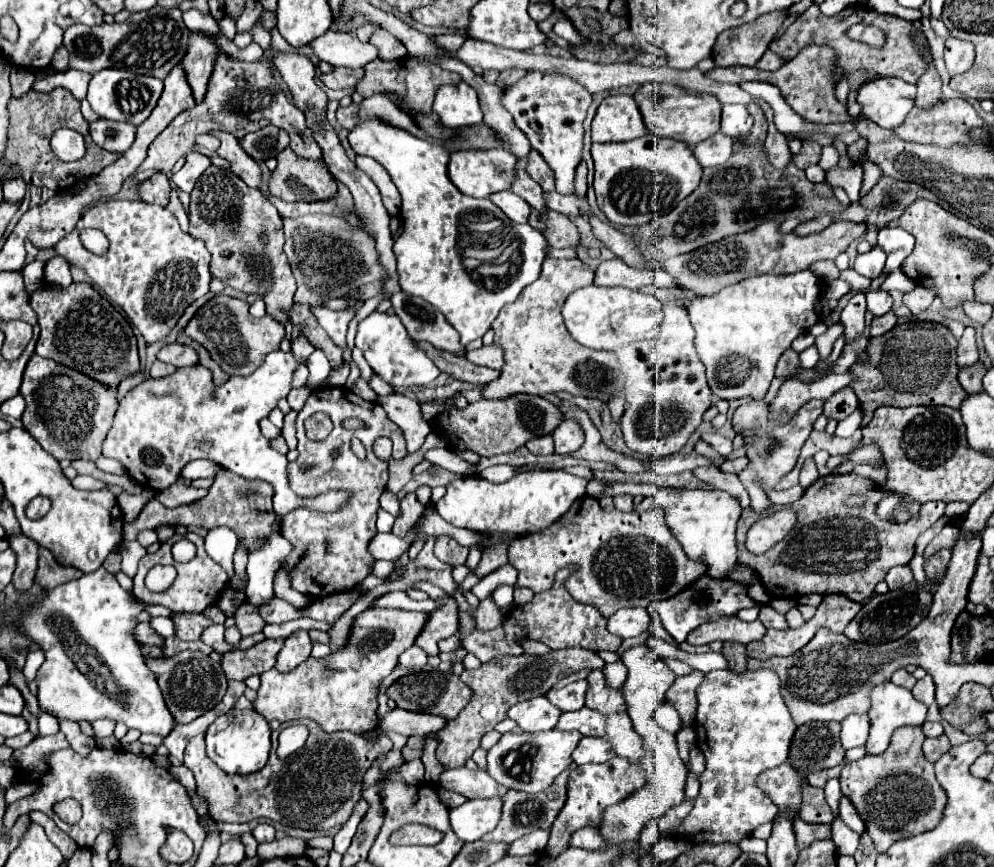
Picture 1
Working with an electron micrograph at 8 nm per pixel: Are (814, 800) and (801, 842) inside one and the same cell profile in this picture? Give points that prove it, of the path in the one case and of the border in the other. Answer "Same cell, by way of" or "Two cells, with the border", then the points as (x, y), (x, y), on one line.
Two cells, with the border (795, 815), (797, 817), (802, 818), (802, 820), (805, 820), (806, 822), (811, 822), (812, 824), (831, 824)

